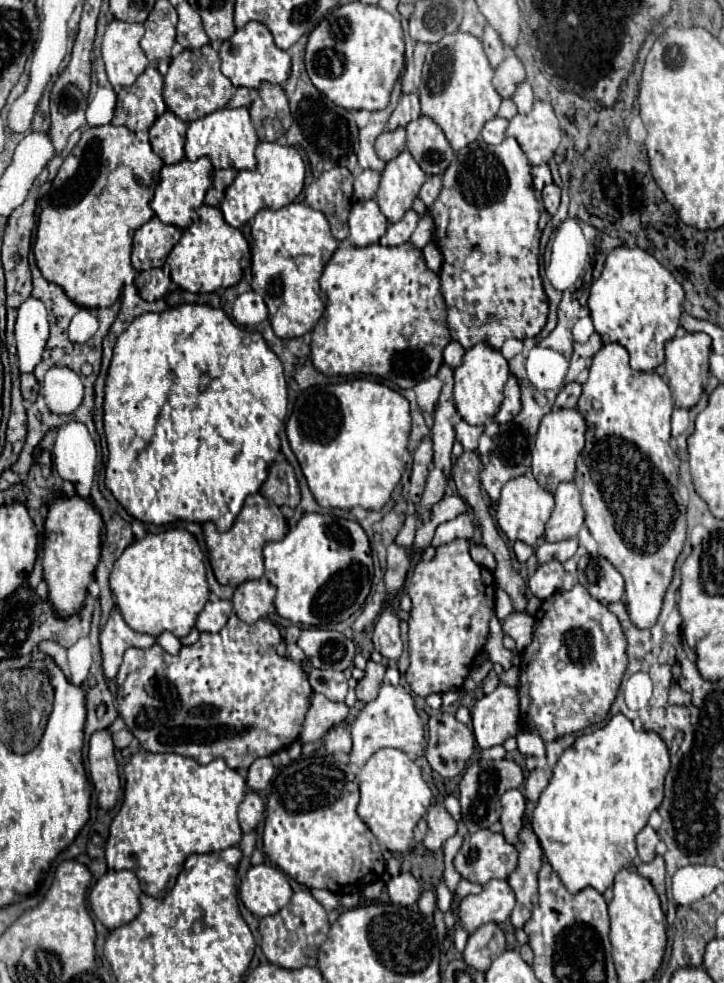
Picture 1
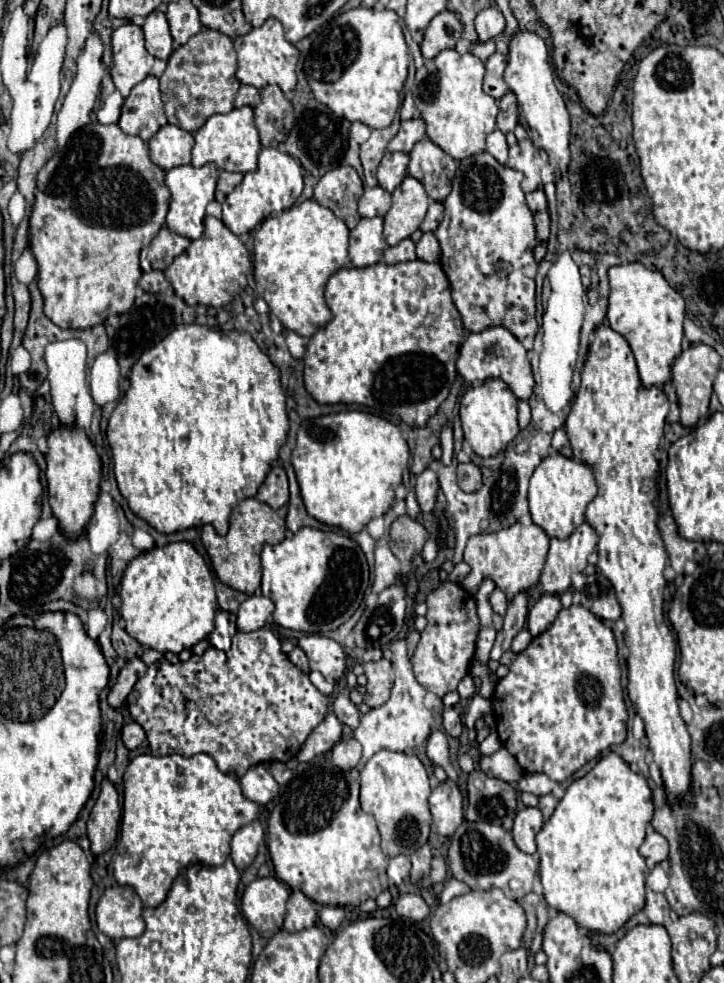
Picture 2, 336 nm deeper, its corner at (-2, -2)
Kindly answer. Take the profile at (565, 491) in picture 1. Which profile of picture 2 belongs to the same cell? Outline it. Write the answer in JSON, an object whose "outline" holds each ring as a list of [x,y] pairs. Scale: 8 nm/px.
{"outline":[[[584,522],[566,540],[552,538],[550,552],[544,564],[540,586],[546,594],[562,594],[572,586],[572,576],[586,568],[588,556],[596,550],[598,536],[594,528]]]}

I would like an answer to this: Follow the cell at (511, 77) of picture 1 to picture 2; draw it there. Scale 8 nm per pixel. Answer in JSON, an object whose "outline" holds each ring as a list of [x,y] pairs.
{"outline":[[[508,92],[500,102],[500,114],[498,114],[498,130],[508,134],[516,128],[518,124],[518,104],[516,104],[516,96],[512,92]]]}

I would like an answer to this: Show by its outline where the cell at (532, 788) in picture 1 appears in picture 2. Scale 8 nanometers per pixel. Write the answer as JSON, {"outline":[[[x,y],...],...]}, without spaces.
{"outline":[[[548,794],[548,796],[542,796],[542,798],[540,798],[538,808],[540,808],[540,812],[544,814],[544,818],[546,818],[546,820],[548,820],[548,818],[554,814],[556,804],[558,804],[558,798],[554,798],[552,794]]]}

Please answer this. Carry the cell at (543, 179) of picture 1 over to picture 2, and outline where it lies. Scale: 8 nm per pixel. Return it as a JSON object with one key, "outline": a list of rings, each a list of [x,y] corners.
{"outline":[[[538,188],[538,190],[530,192],[530,194],[526,194],[526,204],[528,204],[528,208],[530,208],[532,214],[544,212],[544,210],[546,210],[546,196],[544,196],[544,190]]]}

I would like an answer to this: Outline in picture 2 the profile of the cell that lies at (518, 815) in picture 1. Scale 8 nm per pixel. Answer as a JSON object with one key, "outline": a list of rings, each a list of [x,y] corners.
{"outline":[[[522,808],[516,814],[512,836],[514,836],[516,846],[522,852],[526,852],[526,854],[534,854],[536,852],[534,838],[540,832],[542,824],[544,824],[544,818],[542,818],[542,812],[538,808]]]}

